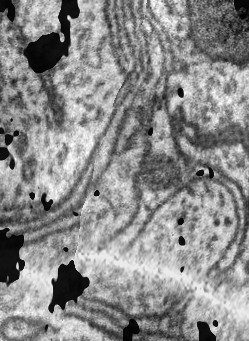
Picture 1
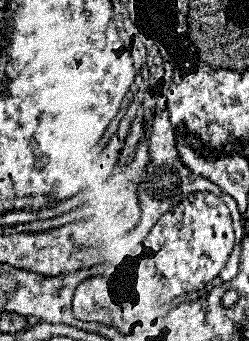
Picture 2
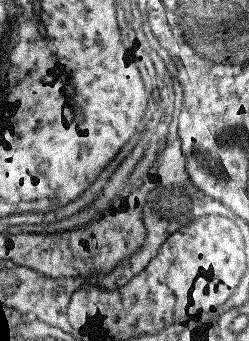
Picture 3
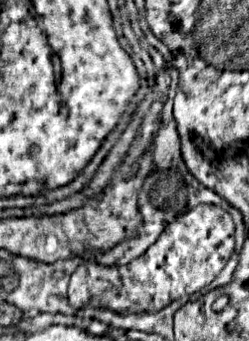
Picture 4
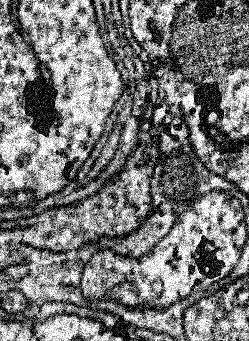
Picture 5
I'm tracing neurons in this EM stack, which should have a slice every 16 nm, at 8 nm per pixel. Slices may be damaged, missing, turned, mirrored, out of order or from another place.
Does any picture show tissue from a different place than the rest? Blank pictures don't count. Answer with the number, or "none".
none

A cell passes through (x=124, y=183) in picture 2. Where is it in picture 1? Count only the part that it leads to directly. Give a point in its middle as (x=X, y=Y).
(x=89, y=219)

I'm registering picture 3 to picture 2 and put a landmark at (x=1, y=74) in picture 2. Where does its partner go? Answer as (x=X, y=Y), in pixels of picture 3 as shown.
(x=2, y=82)

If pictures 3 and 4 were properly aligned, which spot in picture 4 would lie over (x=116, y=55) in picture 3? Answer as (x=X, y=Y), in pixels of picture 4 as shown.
(x=107, y=40)

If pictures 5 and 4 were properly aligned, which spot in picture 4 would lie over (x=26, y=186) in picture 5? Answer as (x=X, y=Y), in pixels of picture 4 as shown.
(x=36, y=174)

